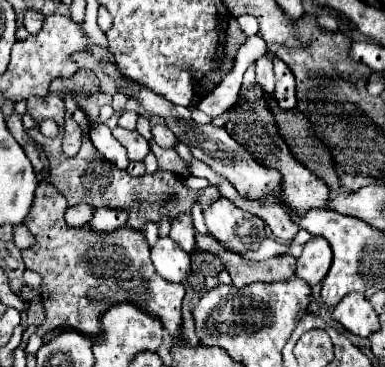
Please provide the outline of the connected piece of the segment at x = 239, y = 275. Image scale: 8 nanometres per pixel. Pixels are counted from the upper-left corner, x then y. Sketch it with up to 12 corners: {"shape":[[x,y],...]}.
{"shape":[[197,235],[201,251],[221,259],[235,287],[295,277],[295,257],[249,261],[225,251],[211,235]]}

